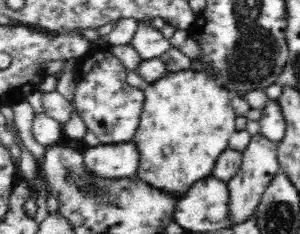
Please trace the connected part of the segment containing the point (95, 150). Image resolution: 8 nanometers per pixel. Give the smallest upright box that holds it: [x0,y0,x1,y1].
[84,142,140,177]

